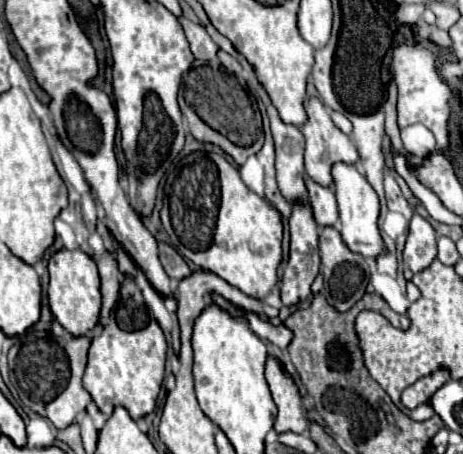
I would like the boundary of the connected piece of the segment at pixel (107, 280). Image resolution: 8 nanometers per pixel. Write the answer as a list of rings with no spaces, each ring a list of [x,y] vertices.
[[[103,252],[97,258],[97,266],[99,266],[99,276],[101,276],[101,294],[103,294],[103,310],[101,316],[107,316],[111,312],[111,308],[115,306],[115,298],[119,296],[119,278],[121,272],[117,268],[117,260],[109,254]]]

